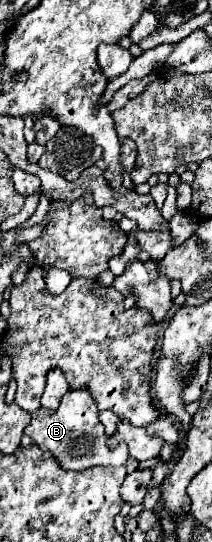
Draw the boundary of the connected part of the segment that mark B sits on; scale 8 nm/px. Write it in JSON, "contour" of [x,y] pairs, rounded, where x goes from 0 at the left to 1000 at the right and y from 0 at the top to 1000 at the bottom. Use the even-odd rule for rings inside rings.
{"contour":[[[415,716],[321,720],[264,756],[226,756],[226,753],[189,749],[142,768],[151,768],[151,775],[123,786],[123,801],[208,834],[245,834],[264,852],[311,867],[406,867],[453,856],[462,860],[566,860],[604,845],[604,838],[585,838],[585,827],[519,830],[500,823],[509,804],[491,797],[491,786],[462,775],[462,753],[453,753]],[[396,804],[425,808],[425,819],[377,819],[377,808],[396,808]]]}

